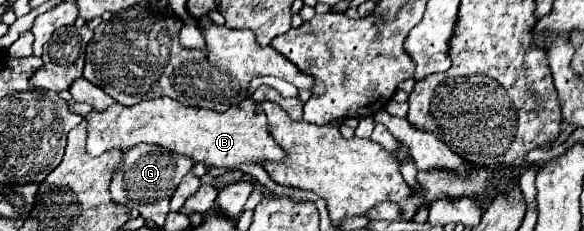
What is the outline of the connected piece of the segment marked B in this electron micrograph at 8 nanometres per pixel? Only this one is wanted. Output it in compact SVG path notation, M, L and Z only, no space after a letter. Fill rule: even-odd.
M167 97L147 99L131 107L113 103L107 111L91 111L87 115L87 121L89 155L103 155L109 149L123 151L139 143L153 143L169 149L171 153L183 153L195 163L223 169L267 161L279 163L283 161L283 157L287 157L287 153L279 149L277 141L271 137L267 117L257 111L257 103L251 97L247 97L239 105L231 105L231 109L223 113L179 105L179 101Z

